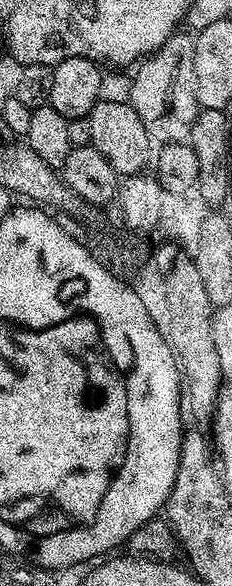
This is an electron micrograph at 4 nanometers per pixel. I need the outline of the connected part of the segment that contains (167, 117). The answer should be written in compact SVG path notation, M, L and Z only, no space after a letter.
M174 34L170 40L163 42L163 46L158 48L152 56L144 57L136 65L129 81L129 98L128 104L133 107L135 114L139 114L139 122L147 130L150 141L158 145L163 144L180 144L188 141L193 123L199 111L199 105L195 98L195 50L193 49L193 36L181 36Z

